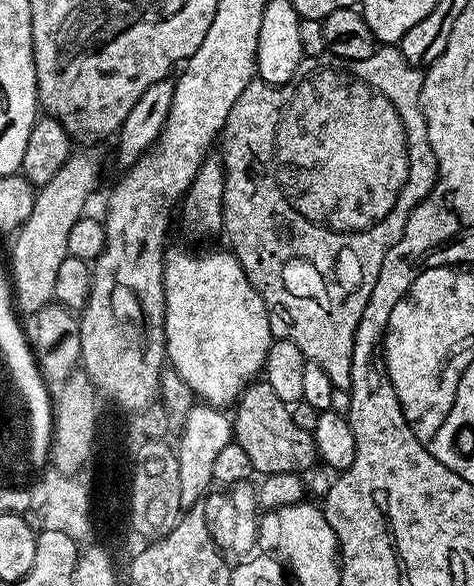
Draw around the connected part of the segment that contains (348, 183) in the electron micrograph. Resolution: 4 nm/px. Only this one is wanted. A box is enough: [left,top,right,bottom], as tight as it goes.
[222,45,436,237]

